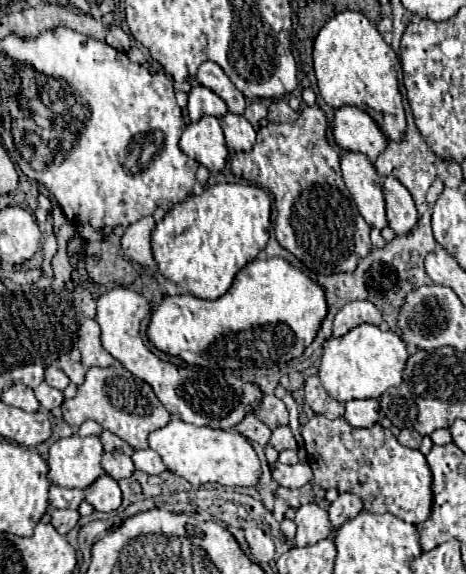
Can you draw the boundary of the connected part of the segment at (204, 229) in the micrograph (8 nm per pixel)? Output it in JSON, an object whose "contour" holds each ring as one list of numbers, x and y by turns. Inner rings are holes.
{"contour":[[217,183,207,187,201,195,191,195,183,203,177,203,161,223,155,225,151,233,153,257,157,261,163,277,185,287,191,295,199,299,217,299,227,293,237,271,257,259,259,251,267,245,271,225,271,199,265,189,257,185,237,185,237,183]]}

